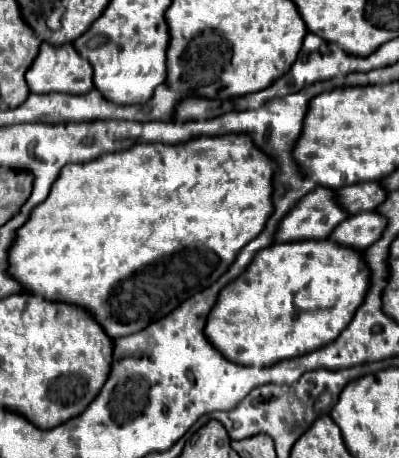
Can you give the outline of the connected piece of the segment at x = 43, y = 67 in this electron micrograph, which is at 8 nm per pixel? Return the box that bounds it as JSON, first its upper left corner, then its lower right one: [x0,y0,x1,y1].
[25,44,93,94]

